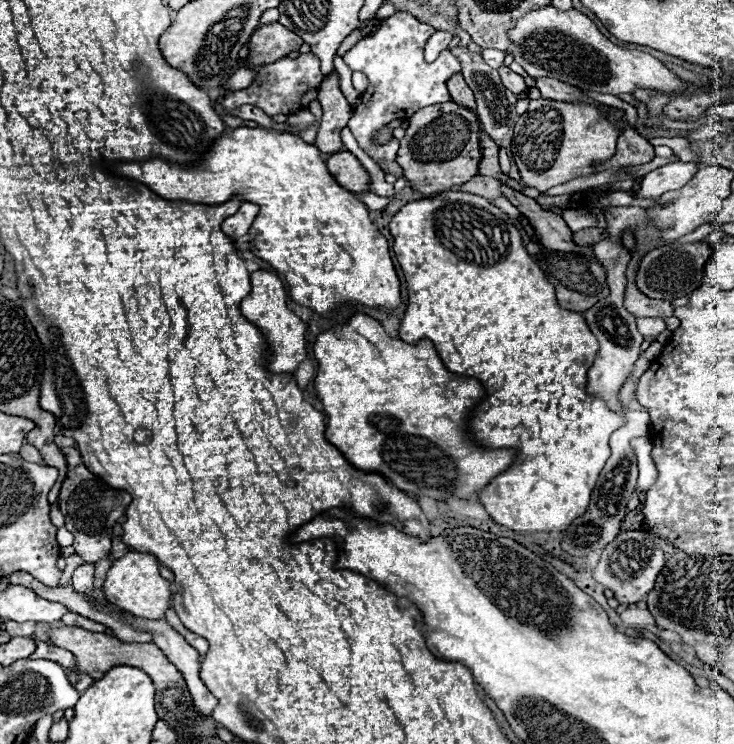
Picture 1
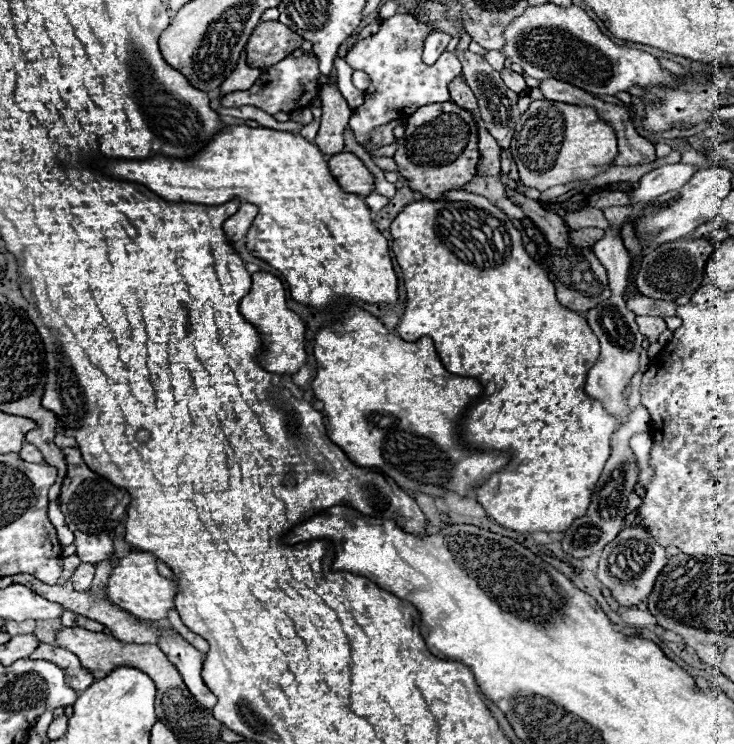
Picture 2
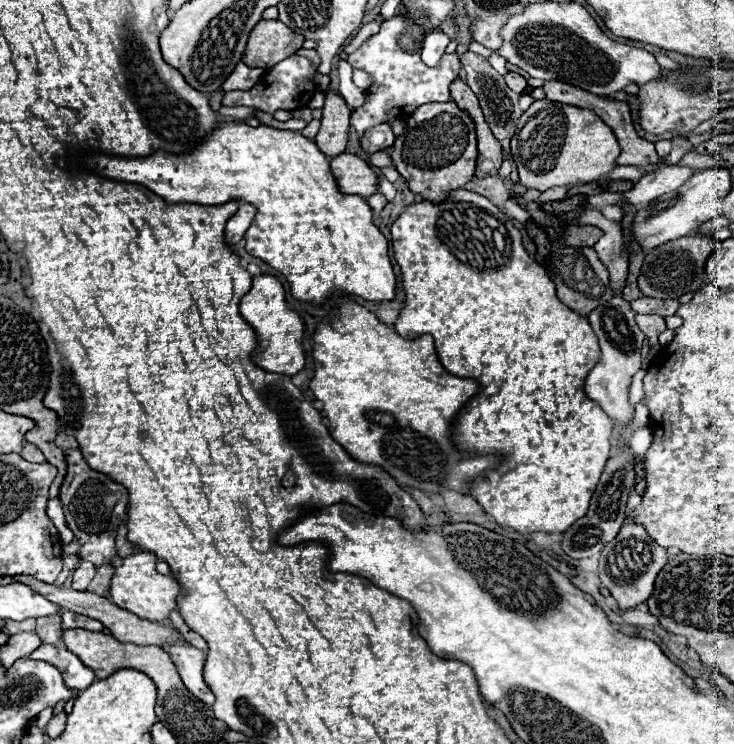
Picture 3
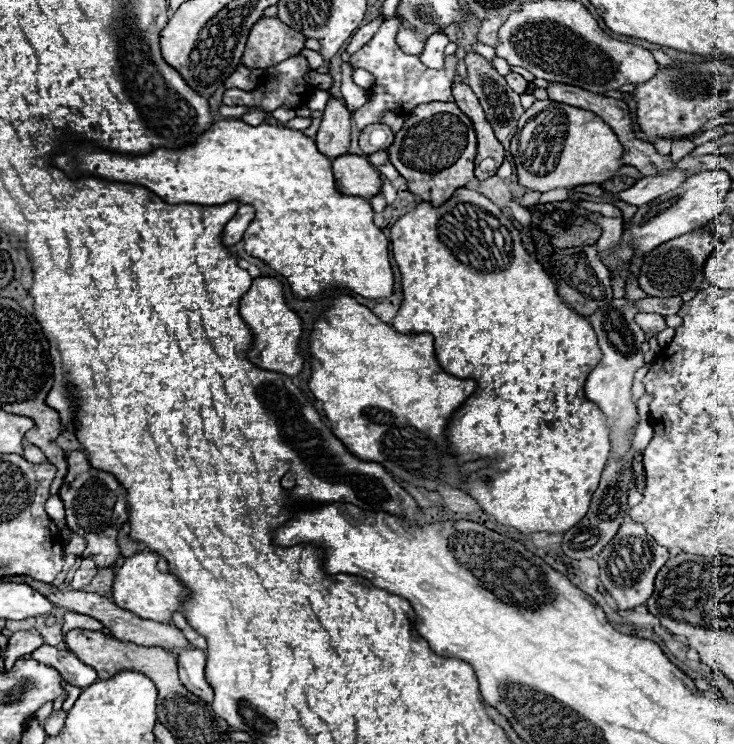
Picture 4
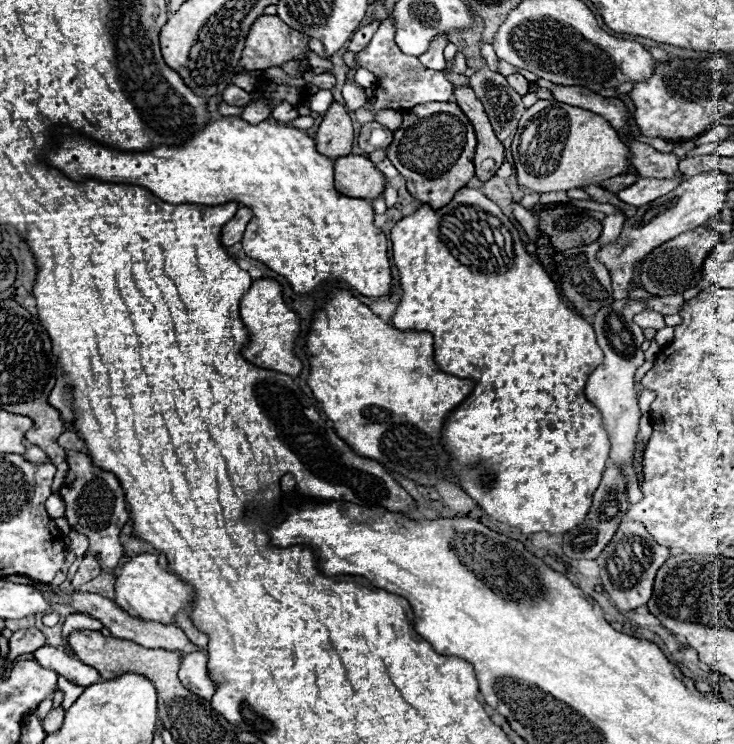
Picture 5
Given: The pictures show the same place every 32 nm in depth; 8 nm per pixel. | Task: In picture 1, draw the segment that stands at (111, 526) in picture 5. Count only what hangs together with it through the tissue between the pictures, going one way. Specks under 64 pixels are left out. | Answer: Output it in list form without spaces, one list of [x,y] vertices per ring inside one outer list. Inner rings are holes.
[[[62,448],[66,460],[68,460],[68,476],[60,490],[60,512],[66,516],[66,528],[74,534],[74,548],[76,554],[84,562],[98,562],[100,558],[108,558],[112,548],[112,528],[126,512],[126,506],[130,504],[130,494],[124,490],[110,488],[102,478],[92,474],[76,448]]]

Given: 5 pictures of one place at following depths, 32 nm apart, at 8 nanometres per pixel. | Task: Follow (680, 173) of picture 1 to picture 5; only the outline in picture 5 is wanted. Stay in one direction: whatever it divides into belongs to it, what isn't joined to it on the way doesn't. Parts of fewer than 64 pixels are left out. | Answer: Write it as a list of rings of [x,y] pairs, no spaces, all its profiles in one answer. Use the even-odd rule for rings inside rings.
[[[638,178],[636,184],[618,192],[618,198],[630,206],[644,206],[668,192],[672,192],[682,180],[660,180],[660,178]]]

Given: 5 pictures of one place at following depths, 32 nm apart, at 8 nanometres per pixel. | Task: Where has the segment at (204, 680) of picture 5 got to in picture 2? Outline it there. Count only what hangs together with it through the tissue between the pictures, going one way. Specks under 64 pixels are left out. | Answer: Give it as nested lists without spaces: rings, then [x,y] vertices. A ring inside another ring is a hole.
[[[172,630],[168,632],[168,636],[160,638],[158,646],[164,650],[164,654],[170,658],[170,662],[178,668],[184,684],[194,694],[198,704],[206,710],[214,708],[216,696],[208,690],[208,686],[204,684],[204,680],[200,676],[202,664],[204,664],[204,654],[200,654],[194,646],[184,642],[184,638],[180,638],[180,634],[176,634]]]

